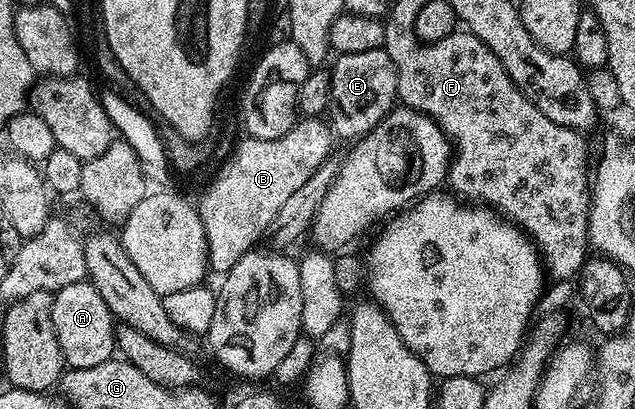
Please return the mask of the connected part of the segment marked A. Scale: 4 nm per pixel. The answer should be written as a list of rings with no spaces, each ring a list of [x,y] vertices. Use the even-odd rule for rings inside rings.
[[[89,280],[68,283],[68,287],[59,289],[54,294],[52,303],[52,327],[60,343],[62,358],[72,369],[97,367],[98,364],[111,360],[116,353],[114,330],[116,322],[110,314],[108,303],[100,299],[100,291]]]

